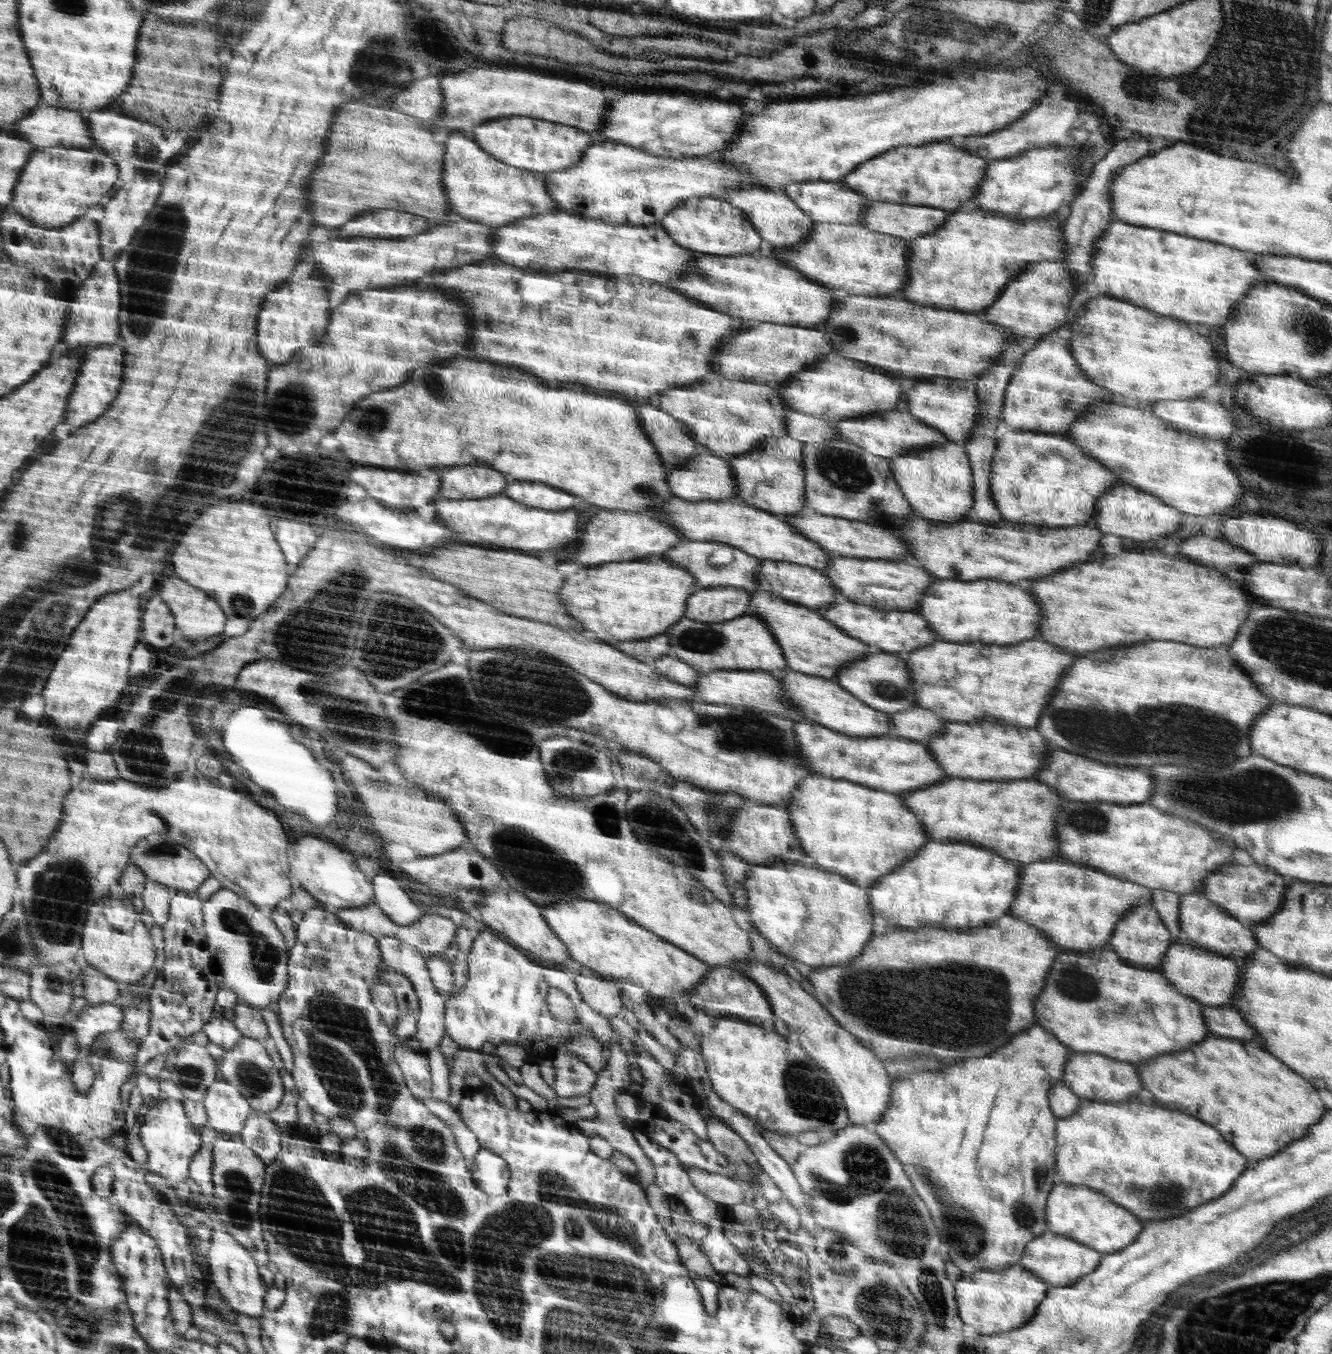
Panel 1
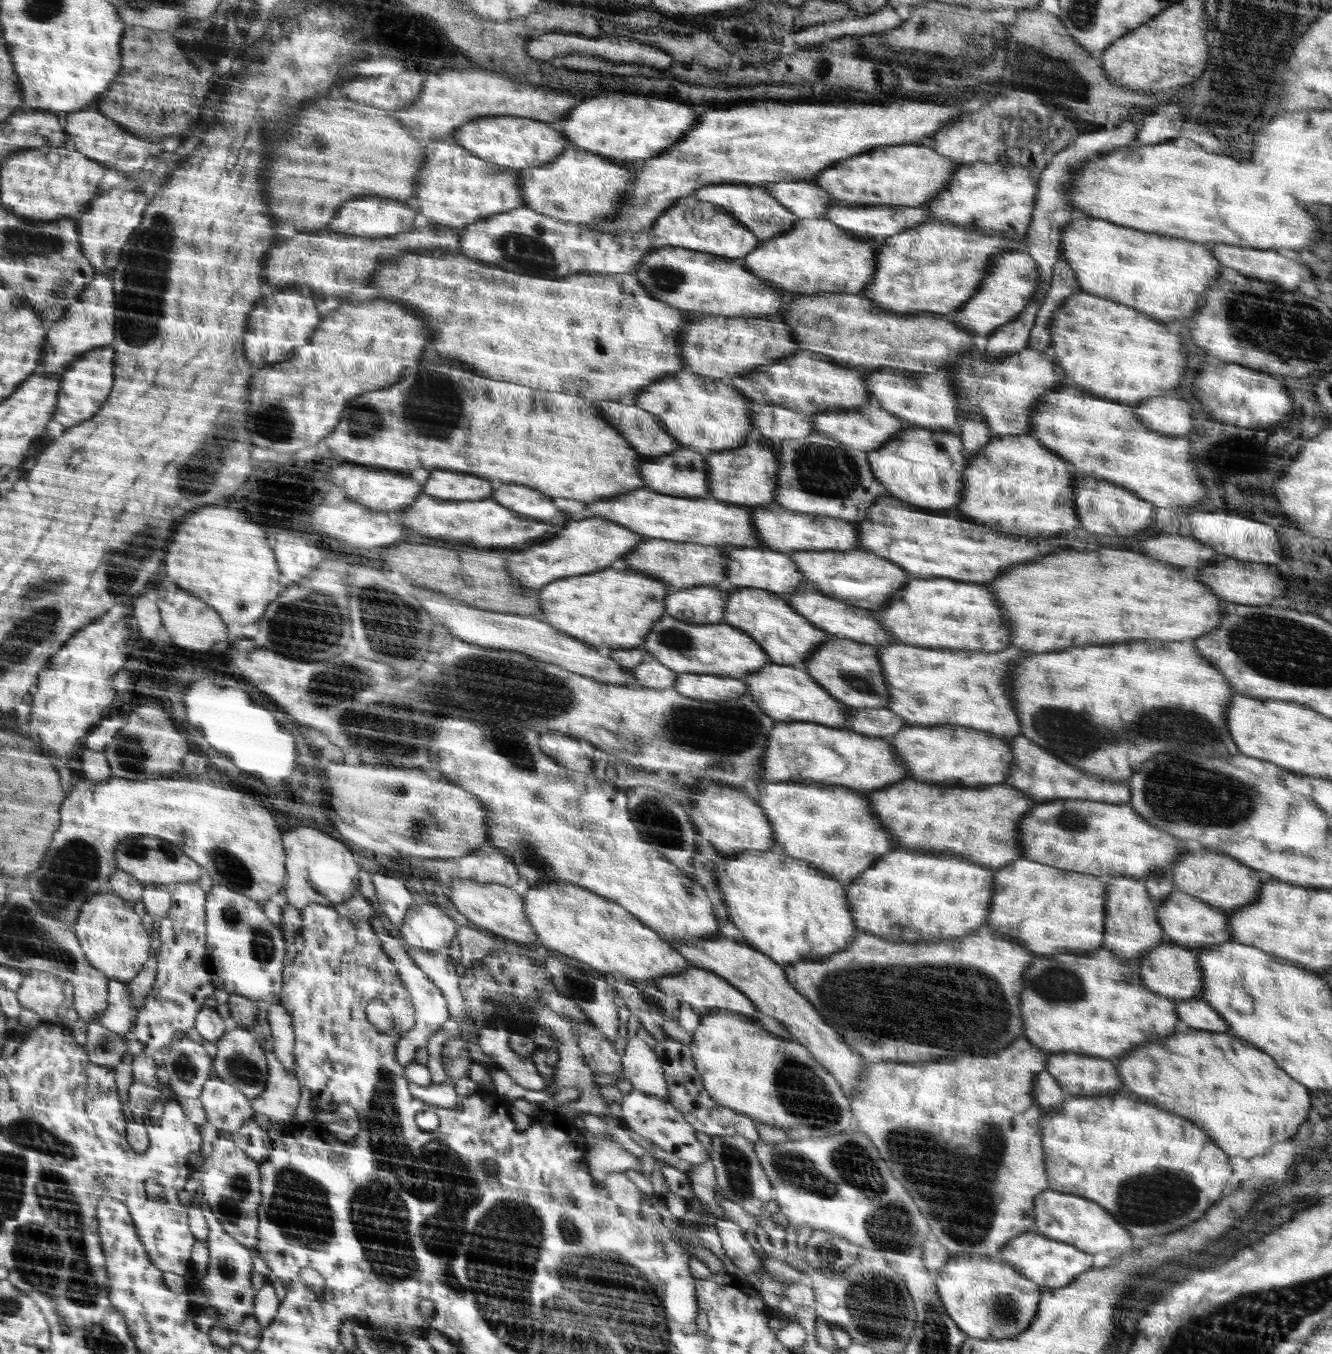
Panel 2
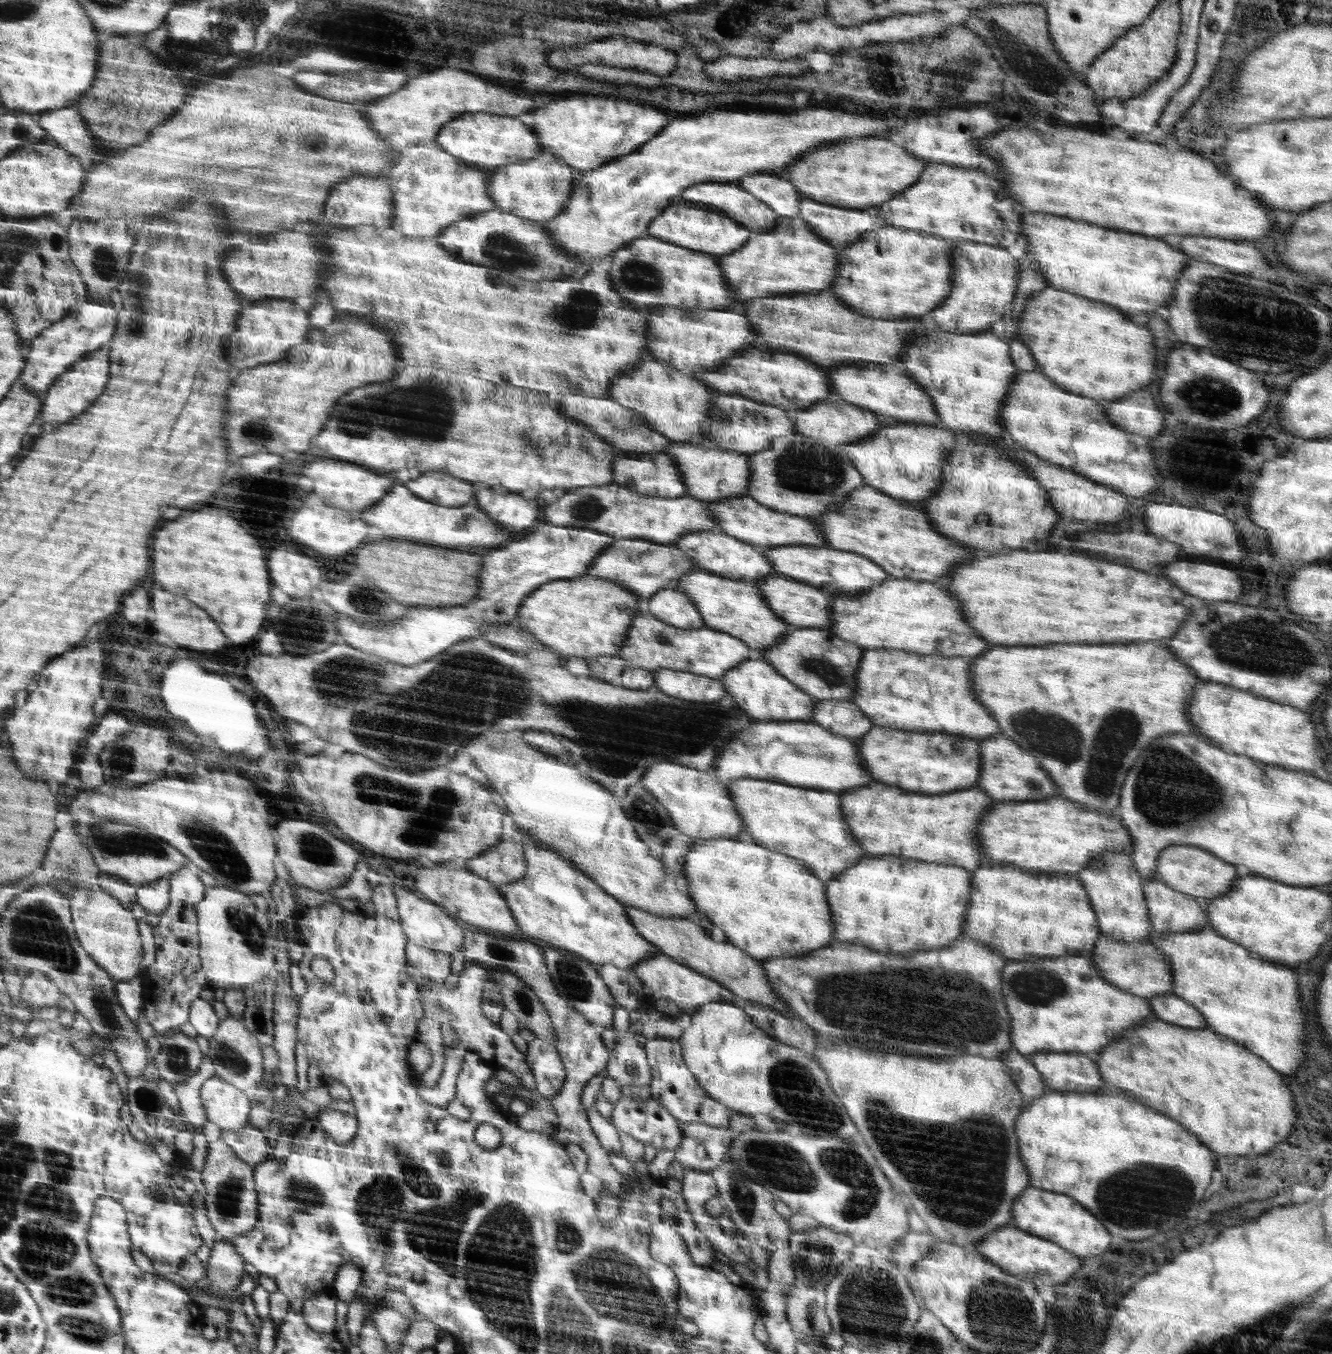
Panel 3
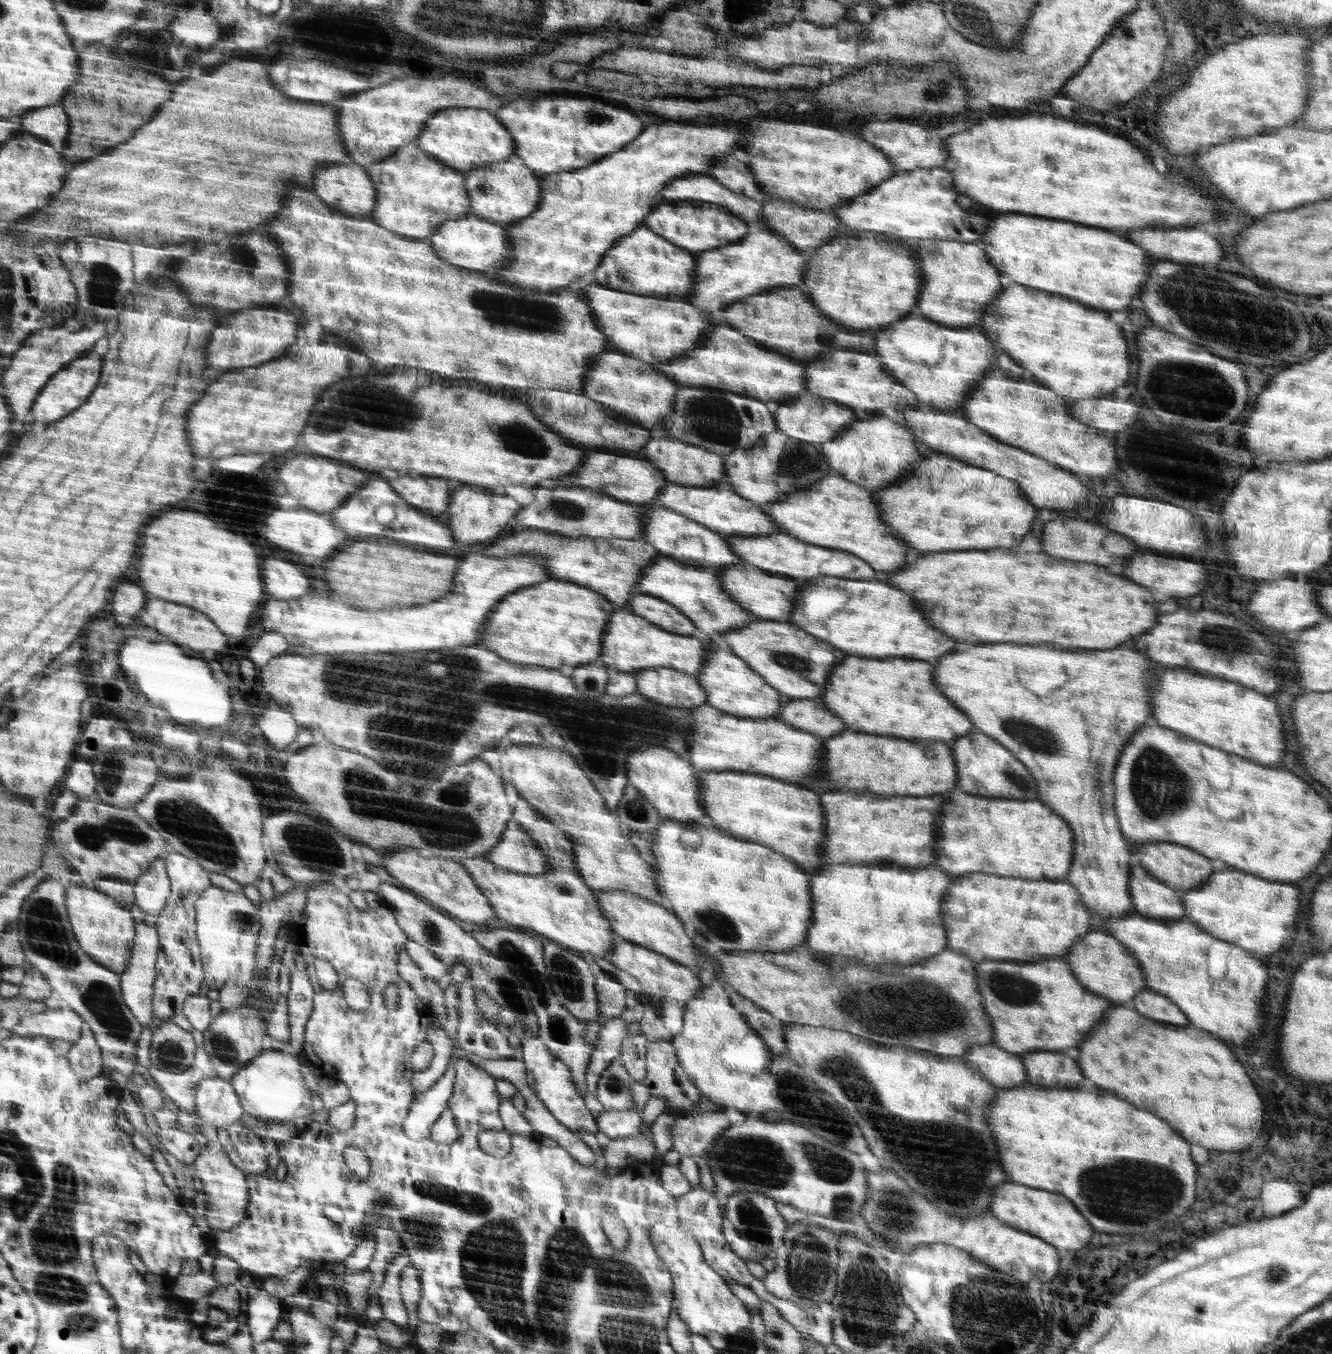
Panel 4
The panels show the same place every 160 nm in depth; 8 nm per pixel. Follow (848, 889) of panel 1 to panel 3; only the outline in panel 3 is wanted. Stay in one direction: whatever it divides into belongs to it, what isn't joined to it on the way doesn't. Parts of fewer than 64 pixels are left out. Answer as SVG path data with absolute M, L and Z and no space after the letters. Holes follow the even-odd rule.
M696 839L685 854L683 873L689 896L697 902L697 910L712 920L726 935L728 942L744 949L758 960L800 957L834 942L832 913L828 909L826 885L805 861L774 852L749 839Z

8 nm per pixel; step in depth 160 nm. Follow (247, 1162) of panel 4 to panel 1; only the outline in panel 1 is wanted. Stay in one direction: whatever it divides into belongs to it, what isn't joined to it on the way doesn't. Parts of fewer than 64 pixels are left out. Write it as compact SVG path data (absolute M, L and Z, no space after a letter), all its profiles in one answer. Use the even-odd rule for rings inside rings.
M266 1113L251 1114L240 1137L266 1164L276 1159L280 1152L280 1126Z

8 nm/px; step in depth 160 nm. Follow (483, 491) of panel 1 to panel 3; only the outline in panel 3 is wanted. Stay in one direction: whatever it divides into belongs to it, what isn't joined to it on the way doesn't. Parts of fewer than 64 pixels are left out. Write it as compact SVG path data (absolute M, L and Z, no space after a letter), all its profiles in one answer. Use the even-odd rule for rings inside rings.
M444 472L424 474L416 480L405 482L404 485L416 496L446 507L465 505L476 496L472 491L472 483Z

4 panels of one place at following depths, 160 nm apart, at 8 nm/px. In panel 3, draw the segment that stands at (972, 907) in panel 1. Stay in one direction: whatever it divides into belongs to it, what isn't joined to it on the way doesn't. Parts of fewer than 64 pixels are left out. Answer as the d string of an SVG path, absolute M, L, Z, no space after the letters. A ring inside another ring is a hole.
M905 856L862 858L846 872L827 882L830 884L830 904L834 904L834 916L838 916L838 940L835 942L858 942L882 952L902 954L950 947L962 938L965 920L969 916L972 876L972 871L960 866L924 862Z

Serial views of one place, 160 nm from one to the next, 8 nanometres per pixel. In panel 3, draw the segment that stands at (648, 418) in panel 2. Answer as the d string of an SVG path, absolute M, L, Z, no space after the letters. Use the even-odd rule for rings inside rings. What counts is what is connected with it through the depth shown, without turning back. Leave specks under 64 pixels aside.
M581 394L562 395L558 402L561 412L572 420L580 420L588 429L592 429L598 437L604 438L610 445L626 452L662 452L673 441L650 429L644 417L630 408L610 399L608 396L593 397Z

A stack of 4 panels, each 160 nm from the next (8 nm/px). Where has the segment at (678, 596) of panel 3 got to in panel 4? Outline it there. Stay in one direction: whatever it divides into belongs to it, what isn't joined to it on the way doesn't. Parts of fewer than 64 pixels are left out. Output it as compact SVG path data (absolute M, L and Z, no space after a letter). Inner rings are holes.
M634 594L627 608L666 629L666 632L691 636L697 629L697 625L685 613L661 597Z

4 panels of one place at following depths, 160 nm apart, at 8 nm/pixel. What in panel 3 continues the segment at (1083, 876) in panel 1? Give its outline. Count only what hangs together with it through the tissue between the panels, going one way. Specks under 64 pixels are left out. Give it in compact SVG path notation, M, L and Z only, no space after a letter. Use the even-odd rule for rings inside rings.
M987 864L982 867L978 867L975 871L972 871L972 896L970 898L969 916L965 920L964 932L962 932L962 938L970 936L974 940L982 940L986 946L990 948L998 948L998 952L1006 952L1006 956L1010 956L1010 960L1020 960L1020 952L1022 954L1036 954L1036 956L1052 956L1061 957L1074 954L1089 953L1092 951L1096 939L1100 936L1101 932L1097 921L1096 913L1088 891L1084 887L1084 883L1080 879L1077 873L1066 874L1044 874L1044 873L1032 873L1026 872L1025 869L1018 868L1013 865L992 865Z

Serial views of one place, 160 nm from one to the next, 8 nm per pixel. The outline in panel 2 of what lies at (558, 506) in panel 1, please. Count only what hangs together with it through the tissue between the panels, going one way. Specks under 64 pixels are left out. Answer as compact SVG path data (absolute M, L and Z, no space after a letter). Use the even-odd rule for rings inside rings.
M504 484L502 488L496 486L494 490L496 496L490 496L500 502L506 508L520 512L522 516L529 516L536 520L550 520L558 514L556 506L552 504L552 498L540 492L536 488L526 488L526 486L516 486L516 484Z

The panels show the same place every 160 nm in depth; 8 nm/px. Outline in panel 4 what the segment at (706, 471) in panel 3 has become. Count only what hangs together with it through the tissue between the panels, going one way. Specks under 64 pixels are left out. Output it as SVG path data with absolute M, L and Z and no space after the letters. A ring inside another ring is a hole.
M651 438L640 450L644 458L652 466L659 468L667 481L674 484L687 487L714 487L720 480L726 479L724 456L710 452L709 449L700 448L698 445L670 438Z

